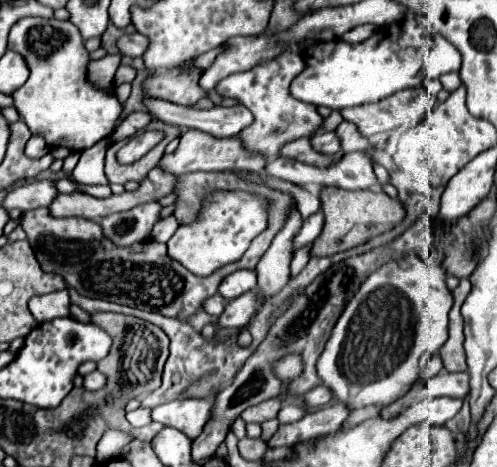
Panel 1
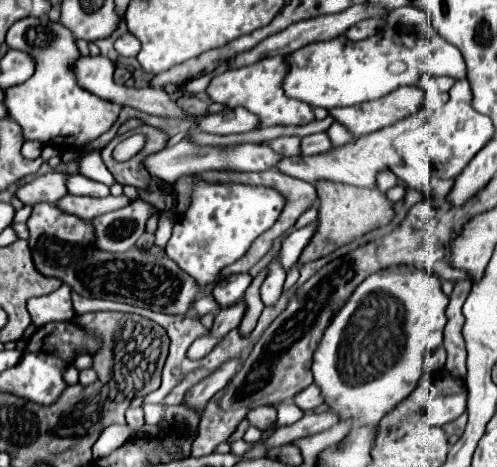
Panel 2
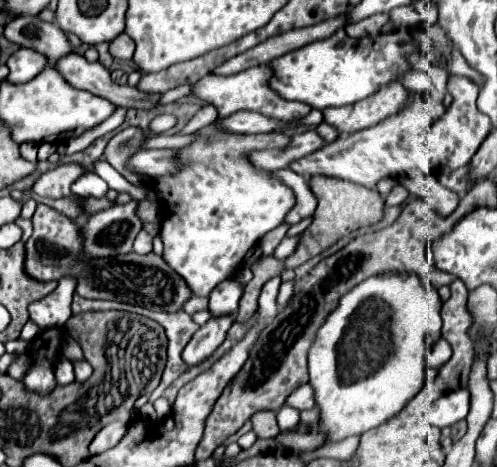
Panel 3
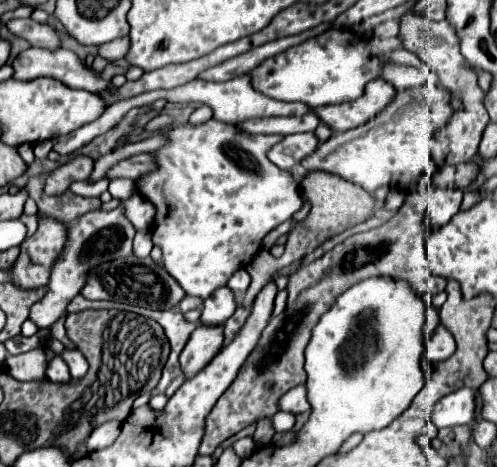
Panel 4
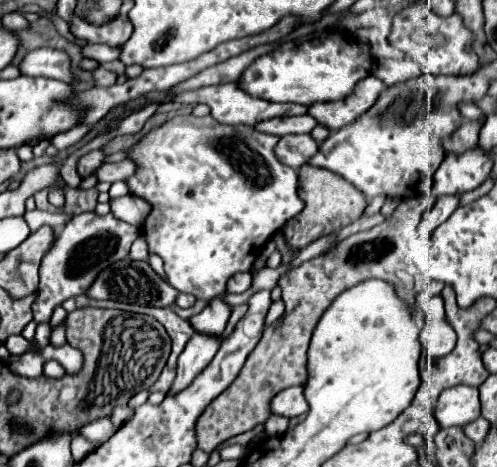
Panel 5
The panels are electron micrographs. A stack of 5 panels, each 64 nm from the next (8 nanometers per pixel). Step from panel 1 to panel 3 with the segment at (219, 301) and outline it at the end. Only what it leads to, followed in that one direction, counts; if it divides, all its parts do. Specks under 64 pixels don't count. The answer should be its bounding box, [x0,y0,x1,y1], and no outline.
[184,296,208,314]

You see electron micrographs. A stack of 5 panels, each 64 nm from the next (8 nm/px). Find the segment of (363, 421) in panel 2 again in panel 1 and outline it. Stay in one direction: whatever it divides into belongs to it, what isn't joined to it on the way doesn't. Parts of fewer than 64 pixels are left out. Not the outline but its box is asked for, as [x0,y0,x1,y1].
[316,256,452,410]

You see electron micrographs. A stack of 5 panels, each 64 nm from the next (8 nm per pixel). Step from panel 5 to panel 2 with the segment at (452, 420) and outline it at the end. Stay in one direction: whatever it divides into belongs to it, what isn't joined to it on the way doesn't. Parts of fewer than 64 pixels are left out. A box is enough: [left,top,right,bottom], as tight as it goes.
[424,390,468,426]

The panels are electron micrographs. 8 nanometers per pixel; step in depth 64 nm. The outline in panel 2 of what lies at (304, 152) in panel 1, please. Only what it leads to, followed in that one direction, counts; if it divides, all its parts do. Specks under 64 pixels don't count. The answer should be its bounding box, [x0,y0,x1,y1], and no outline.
[262,136,300,156]

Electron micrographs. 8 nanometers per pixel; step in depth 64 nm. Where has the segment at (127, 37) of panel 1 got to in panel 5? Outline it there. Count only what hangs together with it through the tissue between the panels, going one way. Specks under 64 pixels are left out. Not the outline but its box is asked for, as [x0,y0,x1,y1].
[82,44,120,64]

